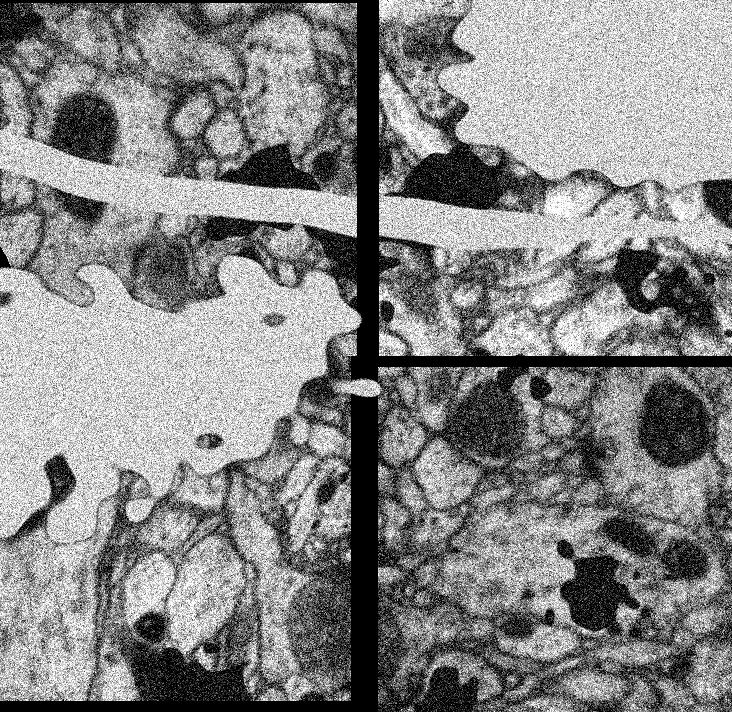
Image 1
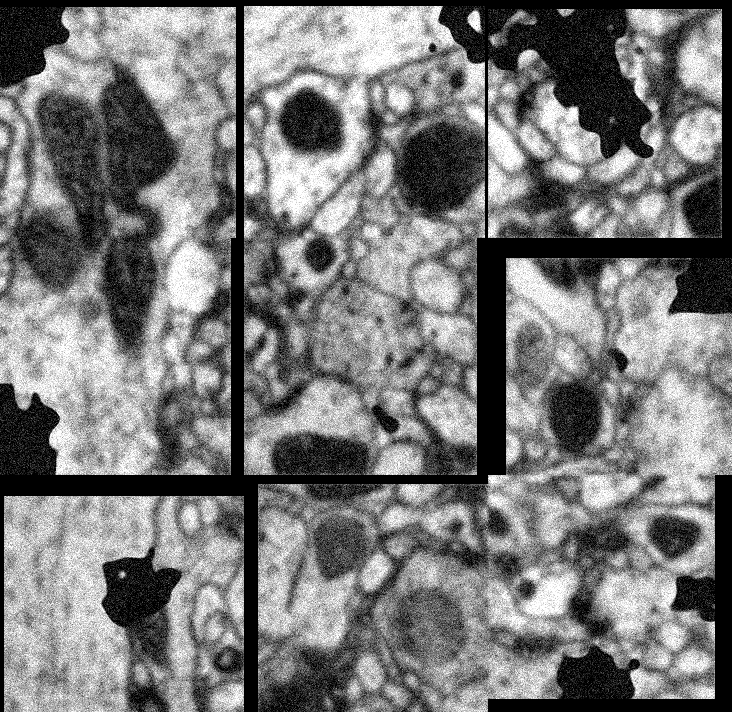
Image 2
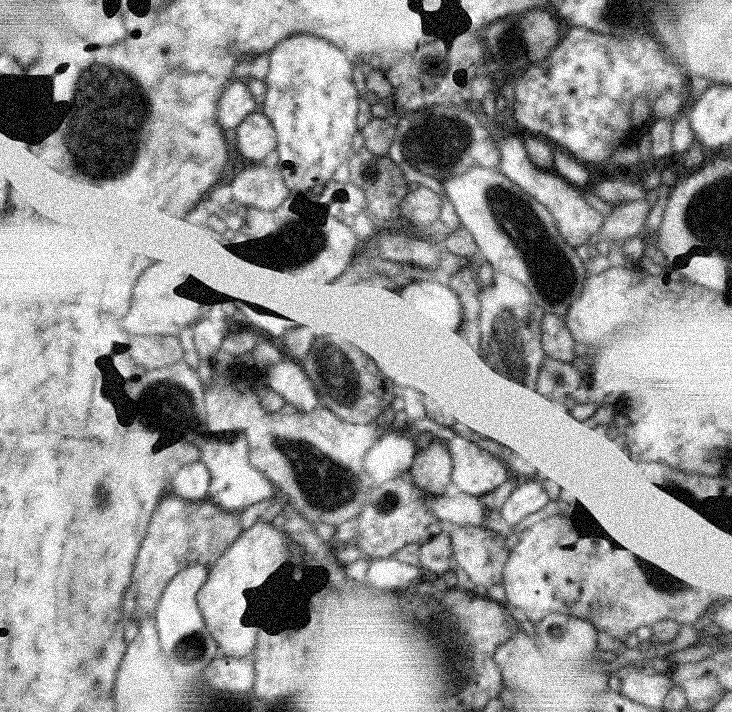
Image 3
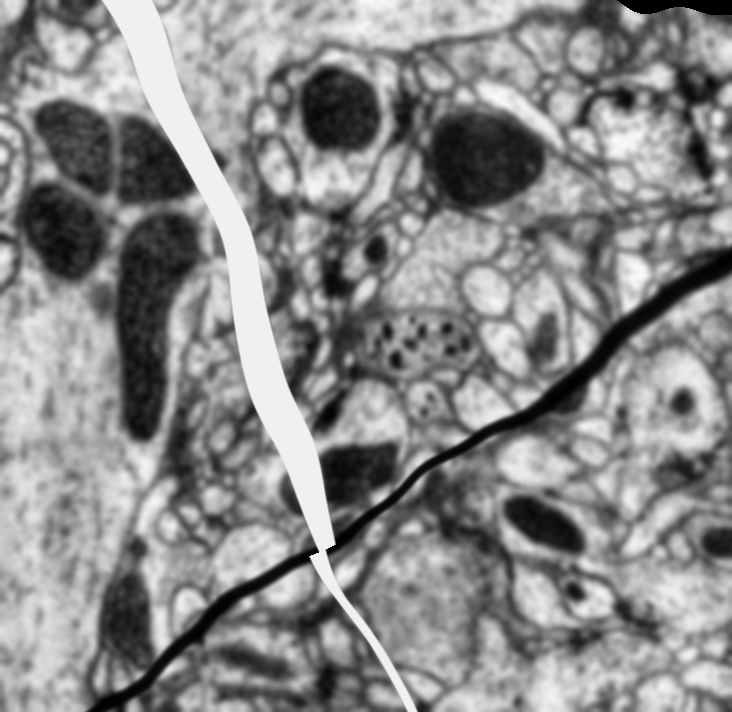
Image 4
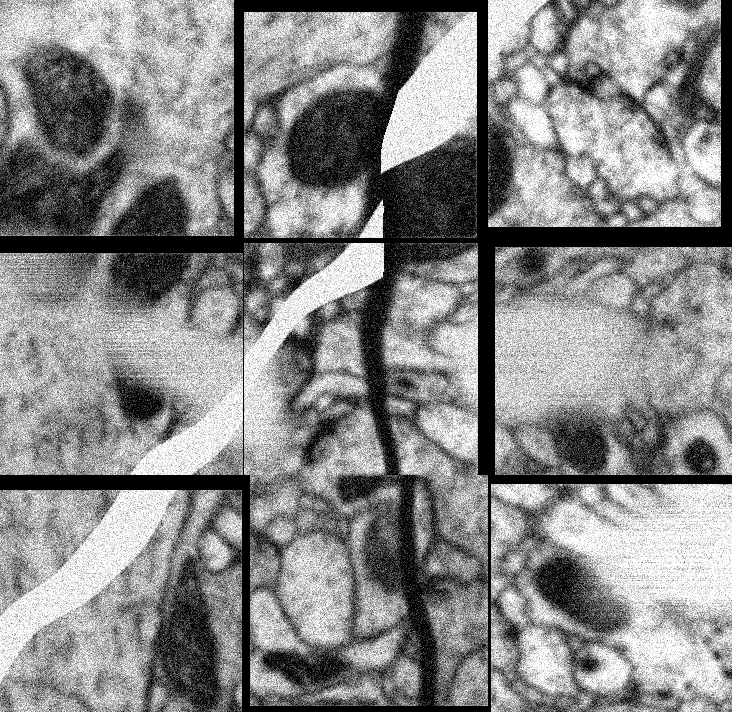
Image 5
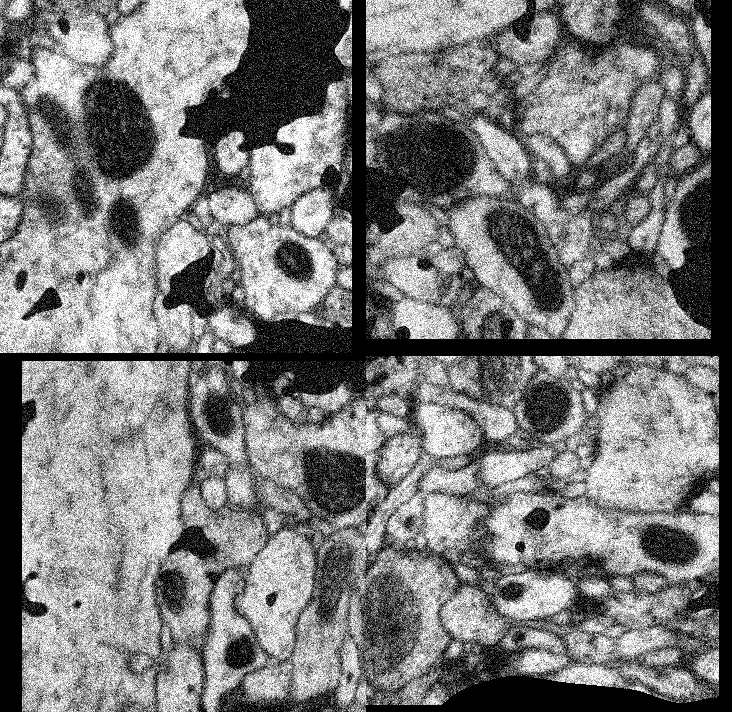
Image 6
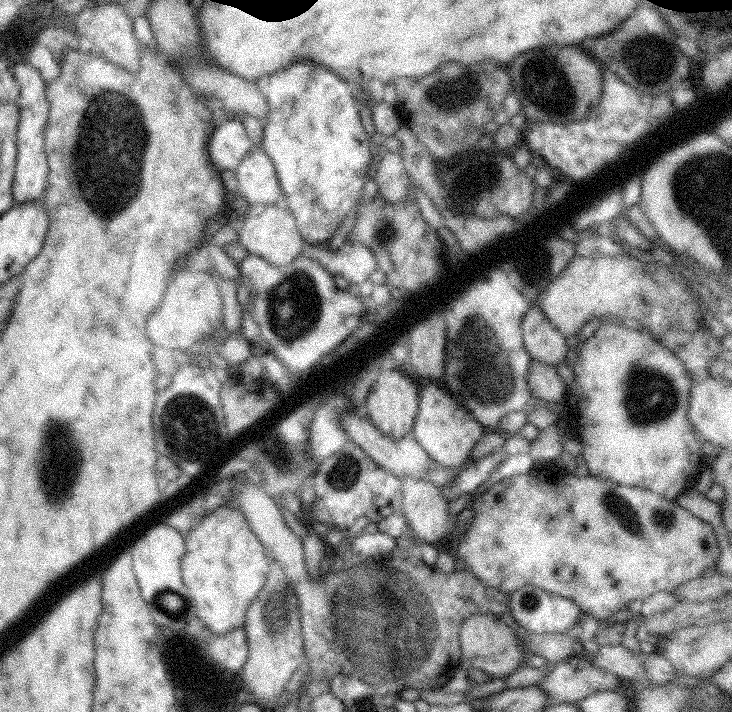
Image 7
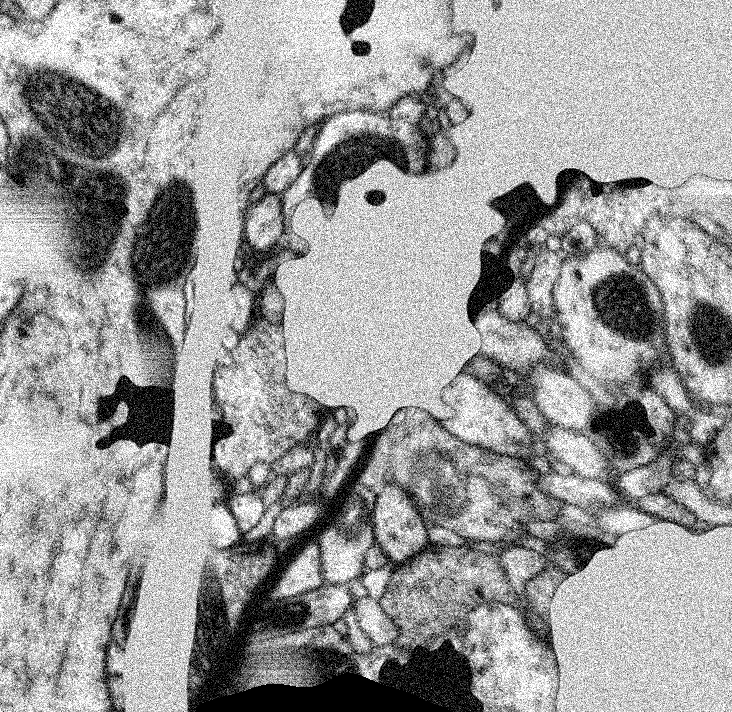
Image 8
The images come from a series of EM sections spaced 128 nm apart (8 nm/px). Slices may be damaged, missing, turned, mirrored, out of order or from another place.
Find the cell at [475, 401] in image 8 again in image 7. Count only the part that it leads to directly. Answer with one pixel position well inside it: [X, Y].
[446, 430]

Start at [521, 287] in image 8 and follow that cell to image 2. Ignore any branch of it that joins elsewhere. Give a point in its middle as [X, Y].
[438, 287]

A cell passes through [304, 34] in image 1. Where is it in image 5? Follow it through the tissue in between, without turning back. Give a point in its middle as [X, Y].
[334, 136]

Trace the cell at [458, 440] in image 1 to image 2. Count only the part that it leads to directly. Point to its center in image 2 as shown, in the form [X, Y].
[530, 341]

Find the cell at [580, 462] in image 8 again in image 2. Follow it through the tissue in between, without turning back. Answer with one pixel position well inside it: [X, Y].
[523, 417]

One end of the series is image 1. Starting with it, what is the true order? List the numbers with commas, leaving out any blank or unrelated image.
1, 7, 3, 6, 2, 4, 5, 8

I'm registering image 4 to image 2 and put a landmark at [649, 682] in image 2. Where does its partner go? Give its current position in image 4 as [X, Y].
[704, 676]

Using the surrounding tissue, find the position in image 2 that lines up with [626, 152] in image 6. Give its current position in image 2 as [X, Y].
[619, 159]

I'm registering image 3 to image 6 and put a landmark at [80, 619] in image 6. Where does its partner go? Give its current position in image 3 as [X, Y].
[46, 660]

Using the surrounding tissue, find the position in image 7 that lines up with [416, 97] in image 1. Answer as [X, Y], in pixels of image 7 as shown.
[430, 142]

